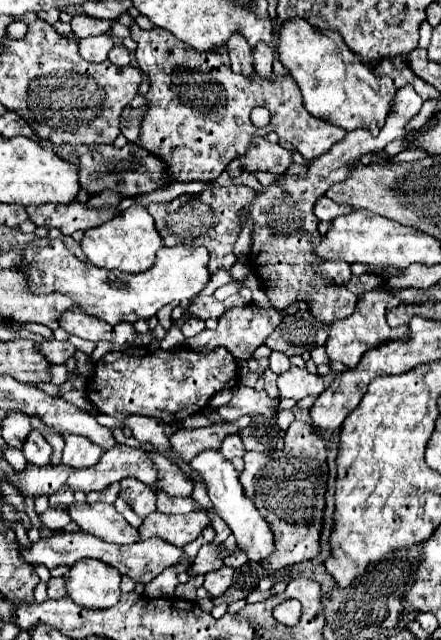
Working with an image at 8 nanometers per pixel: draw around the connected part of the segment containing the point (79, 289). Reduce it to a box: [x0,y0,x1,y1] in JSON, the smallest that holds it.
[17,239,209,325]

